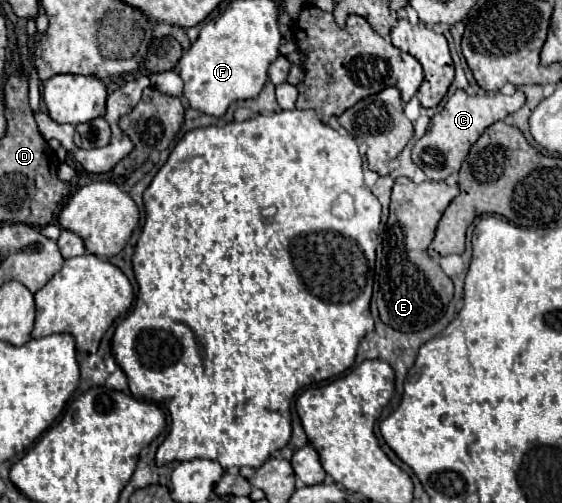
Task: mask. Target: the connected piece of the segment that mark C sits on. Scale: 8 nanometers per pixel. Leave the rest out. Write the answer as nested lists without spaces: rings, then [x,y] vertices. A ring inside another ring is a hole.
[[[457,89],[455,95],[447,99],[443,111],[431,117],[427,133],[415,143],[411,151],[413,163],[427,175],[427,179],[445,181],[449,175],[459,171],[471,145],[481,137],[481,133],[495,121],[501,121],[505,119],[505,115],[521,109],[523,103],[525,103],[525,95],[519,89],[513,95],[495,93],[495,95],[475,95],[475,97],[469,97],[465,91]]]

